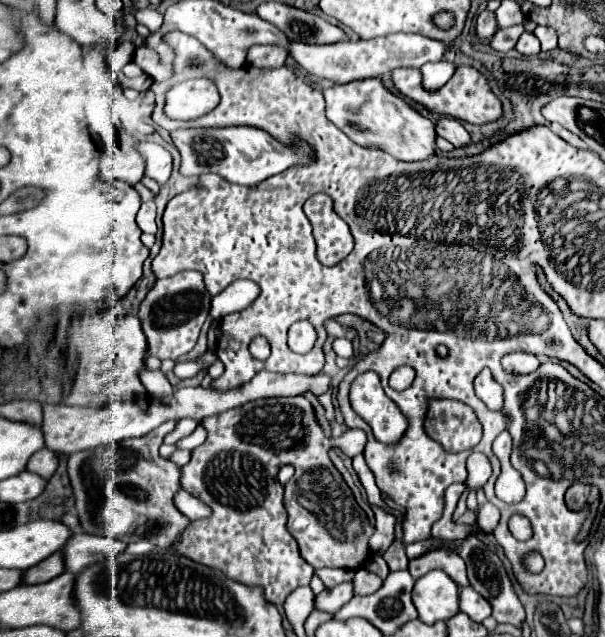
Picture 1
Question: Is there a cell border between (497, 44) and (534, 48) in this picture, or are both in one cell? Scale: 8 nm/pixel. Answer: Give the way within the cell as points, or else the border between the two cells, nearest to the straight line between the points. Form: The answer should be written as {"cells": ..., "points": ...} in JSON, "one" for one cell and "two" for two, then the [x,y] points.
{"cells":"two","points":[[514,52],[516,42],[518,42],[518,38],[520,38],[520,36],[525,31]]}

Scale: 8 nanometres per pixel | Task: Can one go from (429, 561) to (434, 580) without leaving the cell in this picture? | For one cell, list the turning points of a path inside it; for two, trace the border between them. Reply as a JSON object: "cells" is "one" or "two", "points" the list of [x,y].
{"cells":"two","points":[[416,578],[424,576],[430,570],[440,569],[446,572],[461,587]]}

